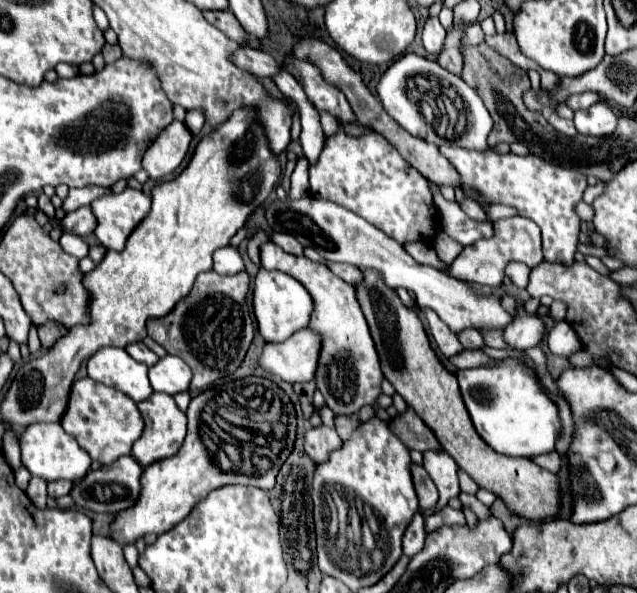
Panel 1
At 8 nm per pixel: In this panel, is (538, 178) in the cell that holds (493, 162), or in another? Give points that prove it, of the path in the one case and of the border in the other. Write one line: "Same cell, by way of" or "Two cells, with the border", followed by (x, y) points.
Same cell, by way of (501, 169)

